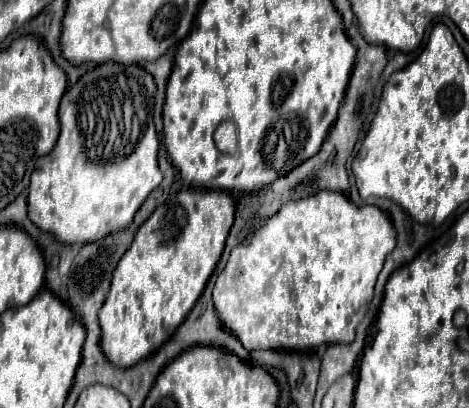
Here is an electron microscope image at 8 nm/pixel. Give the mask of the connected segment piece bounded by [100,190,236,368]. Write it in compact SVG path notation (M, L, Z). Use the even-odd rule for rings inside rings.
M180 190L166 204L158 206L156 212L136 230L134 242L120 258L120 264L114 270L108 298L100 308L102 350L116 366L128 368L138 360L150 356L184 322L222 256L226 236L234 224L234 210L234 198L228 192Z

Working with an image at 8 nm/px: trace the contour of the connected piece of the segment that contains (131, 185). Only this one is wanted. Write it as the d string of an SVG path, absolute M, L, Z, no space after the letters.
M100 64L90 68L60 102L60 138L56 148L36 162L30 178L28 216L44 232L52 232L64 244L86 244L104 238L108 232L126 228L140 204L162 182L158 168L158 136L152 120L150 100L156 98L152 74L132 64Z

